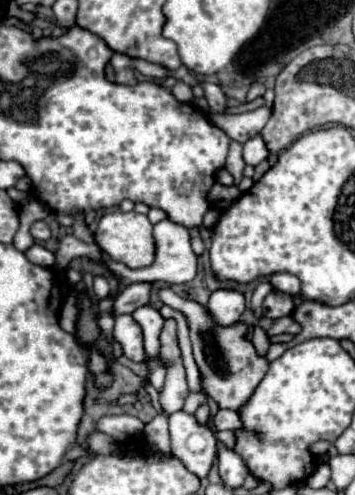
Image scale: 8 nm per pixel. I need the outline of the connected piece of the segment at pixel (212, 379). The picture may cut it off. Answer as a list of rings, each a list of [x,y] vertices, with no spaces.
[[[158,289],[158,295],[164,305],[180,311],[186,317],[186,323],[190,329],[194,361],[200,369],[204,393],[210,399],[214,399],[218,403],[218,407],[238,409],[238,405],[242,405],[242,401],[246,401],[246,397],[250,397],[250,393],[254,393],[256,385],[262,381],[262,377],[266,375],[266,369],[268,369],[266,357],[258,355],[252,341],[248,339],[248,325],[244,321],[236,321],[232,325],[220,325],[214,321],[214,317],[210,315],[206,305],[192,301],[192,299],[184,299],[184,297],[172,293],[170,289]]]

